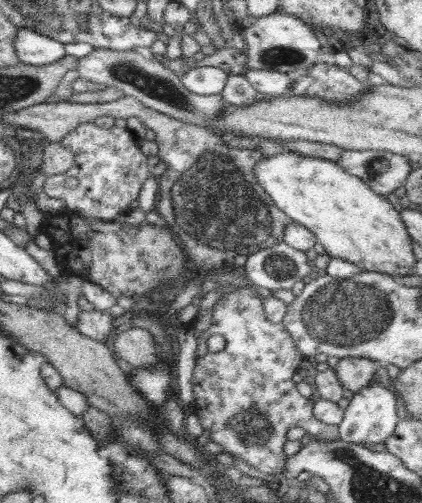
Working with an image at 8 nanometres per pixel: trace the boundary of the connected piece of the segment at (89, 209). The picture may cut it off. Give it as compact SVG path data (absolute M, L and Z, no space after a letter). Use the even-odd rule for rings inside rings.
M94 122L81 123L60 141L73 153L73 166L63 176L47 177L42 191L49 198L64 200L69 212L82 217L113 221L117 215L126 213L129 204L138 199L141 186L152 171L133 133L116 125L105 129ZM65 176L77 178L78 185L75 189L63 184Z

